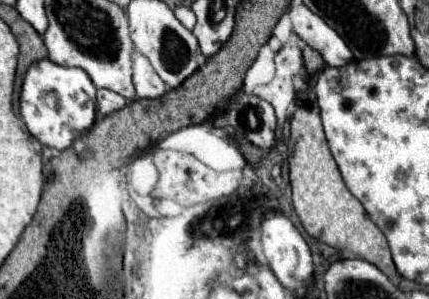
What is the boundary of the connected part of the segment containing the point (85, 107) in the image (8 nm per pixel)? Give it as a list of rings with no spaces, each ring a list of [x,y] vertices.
[[[52,60],[34,62],[24,78],[20,114],[30,134],[44,146],[66,150],[96,122],[96,88],[82,68],[58,66]]]

